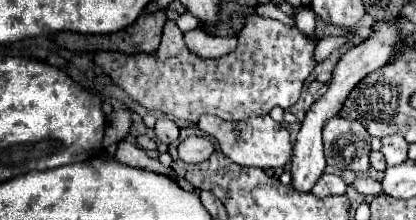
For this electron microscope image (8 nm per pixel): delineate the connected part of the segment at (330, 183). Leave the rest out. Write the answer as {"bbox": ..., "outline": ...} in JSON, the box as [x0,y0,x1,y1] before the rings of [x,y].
{"bbox":[312,174,346,198],"outline":[[[324,174],[312,188],[312,194],[318,198],[326,198],[326,196],[334,196],[334,194],[344,194],[346,192],[346,184],[340,176],[334,174]]]}

